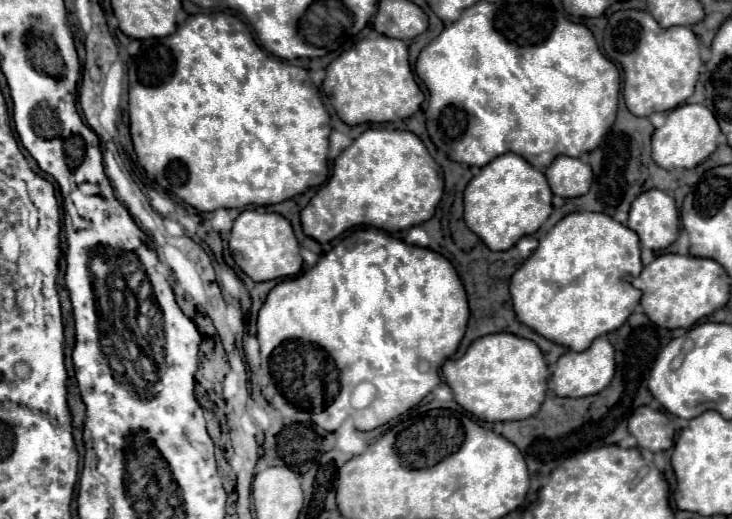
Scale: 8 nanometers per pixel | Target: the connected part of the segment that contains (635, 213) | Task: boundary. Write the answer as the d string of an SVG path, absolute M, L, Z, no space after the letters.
M647 190L635 198L629 210L629 224L641 244L651 250L665 250L675 242L679 230L679 212L675 198L663 190Z

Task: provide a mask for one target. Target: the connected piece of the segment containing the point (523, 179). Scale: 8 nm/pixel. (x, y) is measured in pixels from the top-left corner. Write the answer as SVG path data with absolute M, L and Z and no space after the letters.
M507 152L497 156L467 184L465 188L465 224L473 230L491 250L509 250L519 238L529 236L539 230L539 226L549 218L551 188L541 170L533 168L519 154Z

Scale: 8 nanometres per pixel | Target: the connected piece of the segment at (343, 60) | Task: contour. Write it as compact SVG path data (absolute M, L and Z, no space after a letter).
M383 34L375 38L363 38L355 42L349 50L339 54L327 66L323 90L329 96L337 116L351 126L363 122L375 124L409 118L419 110L423 102L423 92L411 72L405 42L387 38Z

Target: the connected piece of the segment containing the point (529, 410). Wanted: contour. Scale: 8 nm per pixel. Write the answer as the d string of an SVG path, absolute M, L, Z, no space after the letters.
M489 334L477 338L461 358L443 364L443 376L455 394L455 402L485 422L523 420L533 416L545 400L549 370L535 342L513 334Z

